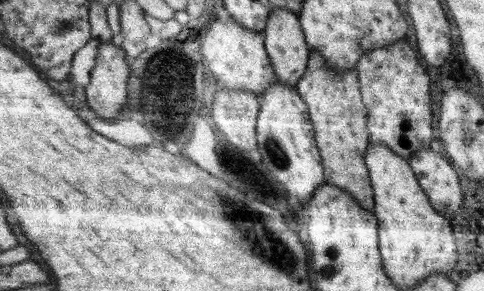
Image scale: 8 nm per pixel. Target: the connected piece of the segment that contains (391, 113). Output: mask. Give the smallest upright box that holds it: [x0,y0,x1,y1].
[354,37,435,160]

